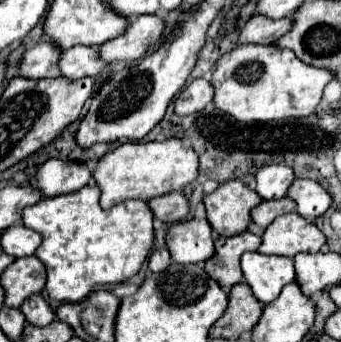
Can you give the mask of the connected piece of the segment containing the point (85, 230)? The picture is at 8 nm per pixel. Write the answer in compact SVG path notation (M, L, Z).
M86 185L76 193L40 199L24 209L22 219L28 229L42 235L36 257L46 267L48 297L60 303L78 303L96 285L122 283L136 275L154 241L152 213L144 201L122 201L104 211L98 205L98 187L94 185Z

